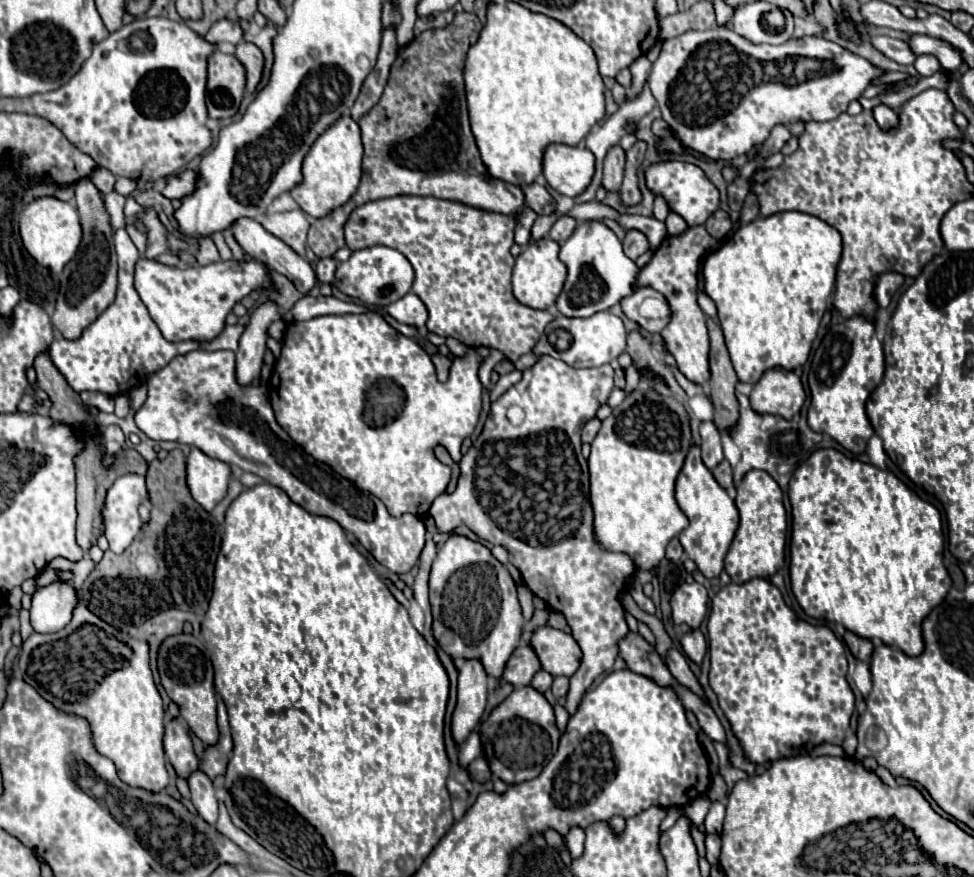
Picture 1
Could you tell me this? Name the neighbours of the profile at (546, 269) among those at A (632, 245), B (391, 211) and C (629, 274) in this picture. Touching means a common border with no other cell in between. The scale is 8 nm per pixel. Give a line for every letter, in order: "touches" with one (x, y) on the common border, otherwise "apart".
A: apart
B: touches (517, 299)
C: touches (566, 275)

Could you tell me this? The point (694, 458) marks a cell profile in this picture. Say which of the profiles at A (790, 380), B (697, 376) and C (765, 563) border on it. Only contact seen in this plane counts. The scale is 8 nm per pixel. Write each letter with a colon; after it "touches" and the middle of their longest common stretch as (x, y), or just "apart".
A: apart
B: apart
C: touches (734, 533)

